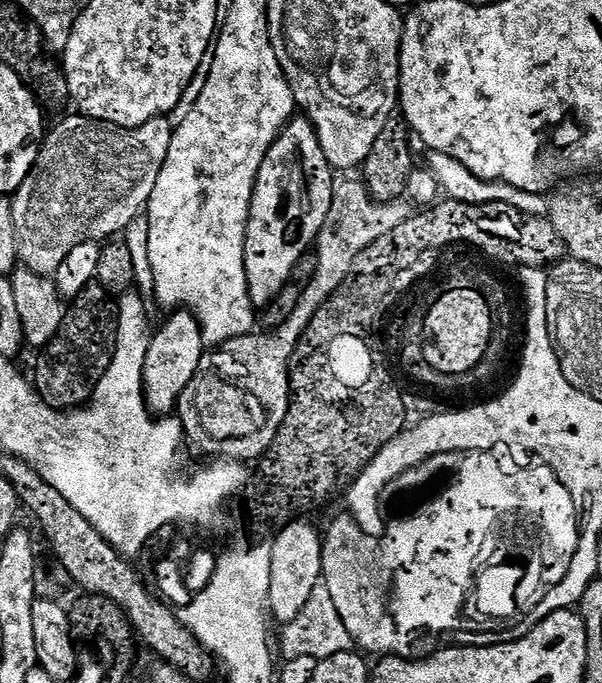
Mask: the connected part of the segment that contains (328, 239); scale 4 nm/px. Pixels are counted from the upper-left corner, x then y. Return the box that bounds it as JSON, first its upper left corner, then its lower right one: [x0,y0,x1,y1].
[178,178,410,462]

